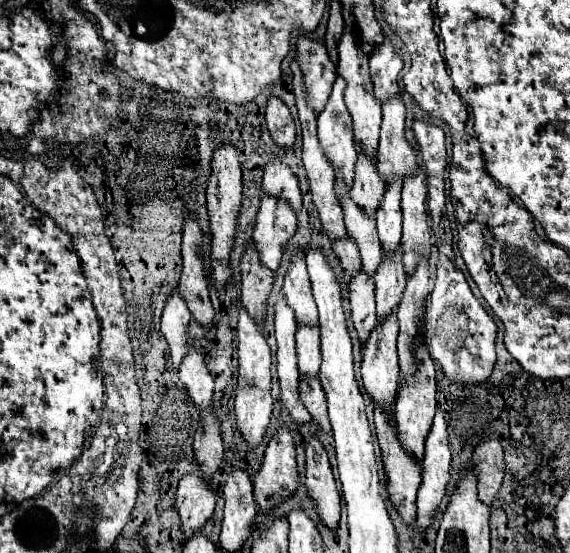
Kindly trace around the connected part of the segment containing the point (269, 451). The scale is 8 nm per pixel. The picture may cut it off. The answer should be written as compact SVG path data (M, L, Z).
M279 426L265 448L261 470L255 480L255 502L269 512L279 500L291 496L299 486L295 464L295 440L289 426Z

